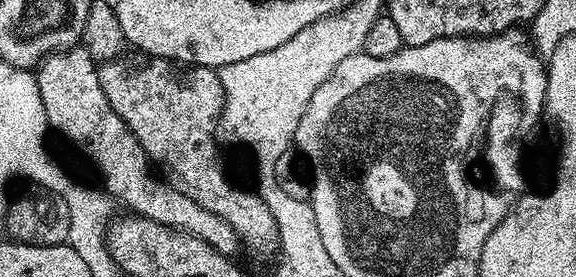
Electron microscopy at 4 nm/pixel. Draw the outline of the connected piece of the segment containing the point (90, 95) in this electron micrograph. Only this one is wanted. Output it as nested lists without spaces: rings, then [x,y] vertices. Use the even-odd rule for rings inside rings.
[[[77,46],[67,48],[64,52],[53,52],[45,60],[41,60],[35,69],[34,83],[42,98],[49,129],[55,135],[57,132],[58,135],[65,136],[96,167],[103,191],[117,205],[125,204],[132,211],[129,213],[148,216],[167,228],[178,228],[186,234],[194,234],[194,238],[202,238],[202,242],[214,246],[214,250],[218,250],[223,256],[232,258],[236,251],[241,251],[240,239],[230,222],[198,206],[194,198],[182,194],[182,190],[157,175],[138,138],[134,138],[126,122],[122,122],[114,106],[110,106],[110,98],[106,98],[102,90],[98,62],[90,54],[90,50]]]

